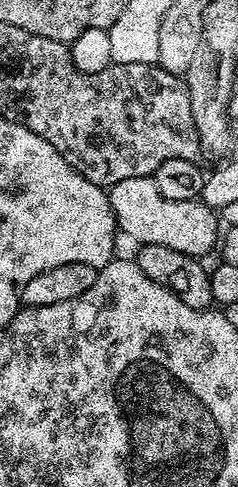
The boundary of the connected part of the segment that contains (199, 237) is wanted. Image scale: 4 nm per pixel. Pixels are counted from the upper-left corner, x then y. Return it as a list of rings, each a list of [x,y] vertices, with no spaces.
[[[154,176],[149,177],[134,177],[133,179],[121,179],[121,183],[117,183],[116,185],[110,186],[109,192],[107,194],[107,198],[109,199],[109,203],[111,204],[111,210],[113,211],[113,215],[115,216],[115,223],[120,234],[123,233],[127,237],[132,237],[133,240],[137,241],[140,246],[145,244],[153,244],[153,243],[161,243],[161,247],[173,247],[173,251],[181,251],[187,257],[194,257],[196,259],[203,259],[203,256],[206,255],[207,252],[210,251],[211,248],[216,248],[217,242],[221,237],[221,228],[219,229],[219,225],[221,226],[220,218],[217,216],[216,210],[211,207],[204,205],[201,200],[198,201],[178,201],[177,199],[165,199],[159,192],[157,191],[157,183],[155,182]]]

